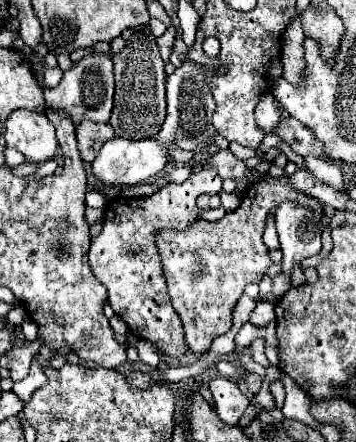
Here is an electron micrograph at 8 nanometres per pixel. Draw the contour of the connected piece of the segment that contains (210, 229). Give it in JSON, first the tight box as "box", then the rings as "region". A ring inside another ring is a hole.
{"box":[156,177,322,353],"region":[[[272,177],[270,181],[248,187],[240,207],[232,213],[226,213],[216,223],[198,217],[188,229],[156,231],[156,245],[162,255],[168,295],[174,311],[182,319],[186,343],[194,353],[208,351],[214,337],[230,331],[232,309],[244,293],[244,287],[248,283],[260,283],[266,269],[272,265],[268,247],[262,241],[266,215],[270,211],[276,211],[276,207],[288,199],[310,205],[316,215],[322,213],[322,205],[316,199],[310,199],[292,189],[288,185],[288,177]]]}

